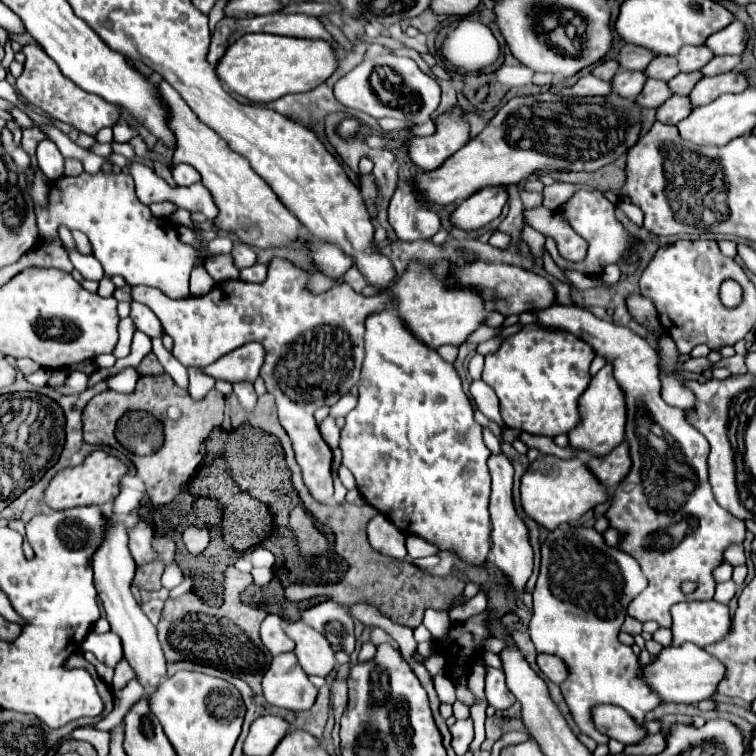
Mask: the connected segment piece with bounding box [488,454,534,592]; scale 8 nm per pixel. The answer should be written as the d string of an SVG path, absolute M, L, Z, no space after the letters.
M504 454L490 456L488 468L492 474L492 496L490 496L490 516L492 516L492 560L494 564L510 578L510 584L516 592L524 590L524 584L528 582L532 574L534 564L534 550L530 544L530 530L524 524L524 520L516 514L514 500L512 500L512 478L514 468L510 460Z

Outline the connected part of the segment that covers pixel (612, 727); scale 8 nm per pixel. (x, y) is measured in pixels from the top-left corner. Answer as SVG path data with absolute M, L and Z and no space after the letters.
M596 706L592 714L596 728L614 740L620 740L622 744L638 744L648 734L646 726L634 722L634 718L624 708Z

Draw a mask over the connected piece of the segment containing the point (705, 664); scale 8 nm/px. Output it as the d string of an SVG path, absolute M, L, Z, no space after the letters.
M684 644L680 648L674 646L664 648L660 656L644 668L644 680L652 690L660 694L664 702L684 702L684 704L698 704L710 698L716 692L716 686L720 678L724 678L724 674L726 674L724 664L712 654L706 654L704 648L698 648L694 644Z

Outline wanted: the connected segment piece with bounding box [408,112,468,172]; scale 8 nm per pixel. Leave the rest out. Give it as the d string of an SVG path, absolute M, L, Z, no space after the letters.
M448 112L438 118L438 130L428 138L412 138L408 152L416 166L422 170L438 168L446 158L460 150L468 142L468 124L460 114Z

